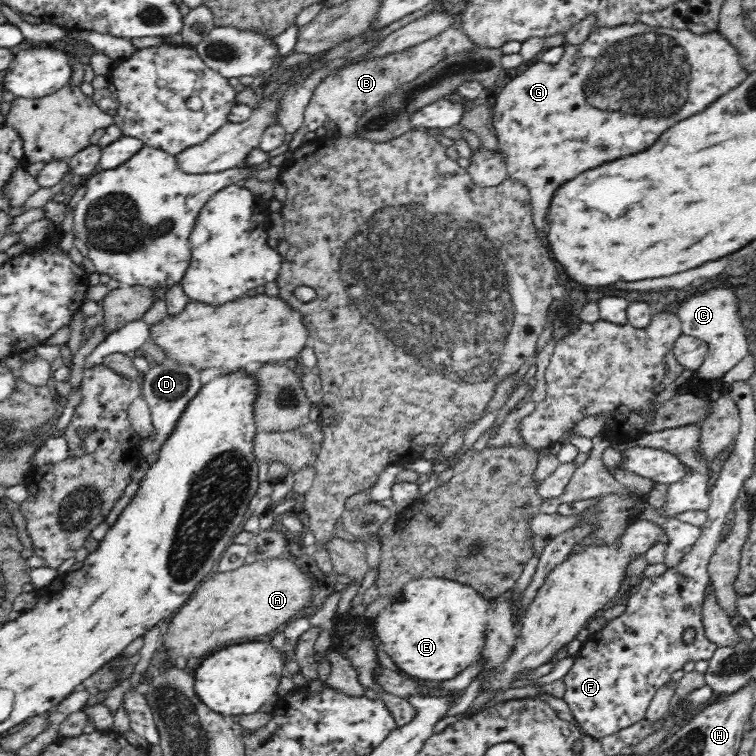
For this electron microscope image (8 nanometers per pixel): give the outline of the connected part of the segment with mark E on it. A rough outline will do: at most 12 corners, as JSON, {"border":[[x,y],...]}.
{"border":[[442,577],[408,581],[371,621],[418,682],[480,659],[489,599]]}

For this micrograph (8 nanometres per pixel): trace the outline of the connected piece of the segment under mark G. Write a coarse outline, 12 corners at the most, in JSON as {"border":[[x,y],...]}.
{"border":[[593,26],[492,95],[508,177],[554,191],[746,80],[735,46]]}

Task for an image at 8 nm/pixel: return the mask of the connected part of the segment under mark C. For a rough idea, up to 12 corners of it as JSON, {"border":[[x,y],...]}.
{"border":[[740,290],[685,298],[681,332],[708,343],[697,376],[710,388],[748,351]]}

